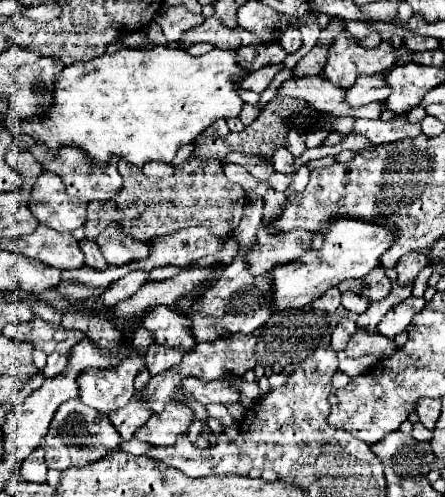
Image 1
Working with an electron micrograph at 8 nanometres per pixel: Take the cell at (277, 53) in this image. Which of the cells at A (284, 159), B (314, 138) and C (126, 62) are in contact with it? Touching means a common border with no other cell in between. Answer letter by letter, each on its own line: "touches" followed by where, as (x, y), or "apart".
A: apart
B: apart
C: touches (240, 64)

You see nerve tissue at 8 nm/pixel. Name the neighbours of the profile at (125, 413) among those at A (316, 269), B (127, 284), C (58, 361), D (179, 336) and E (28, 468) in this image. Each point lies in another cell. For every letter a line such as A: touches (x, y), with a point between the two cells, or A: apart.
A: apart
B: apart
C: apart
D: apart
E: apart

